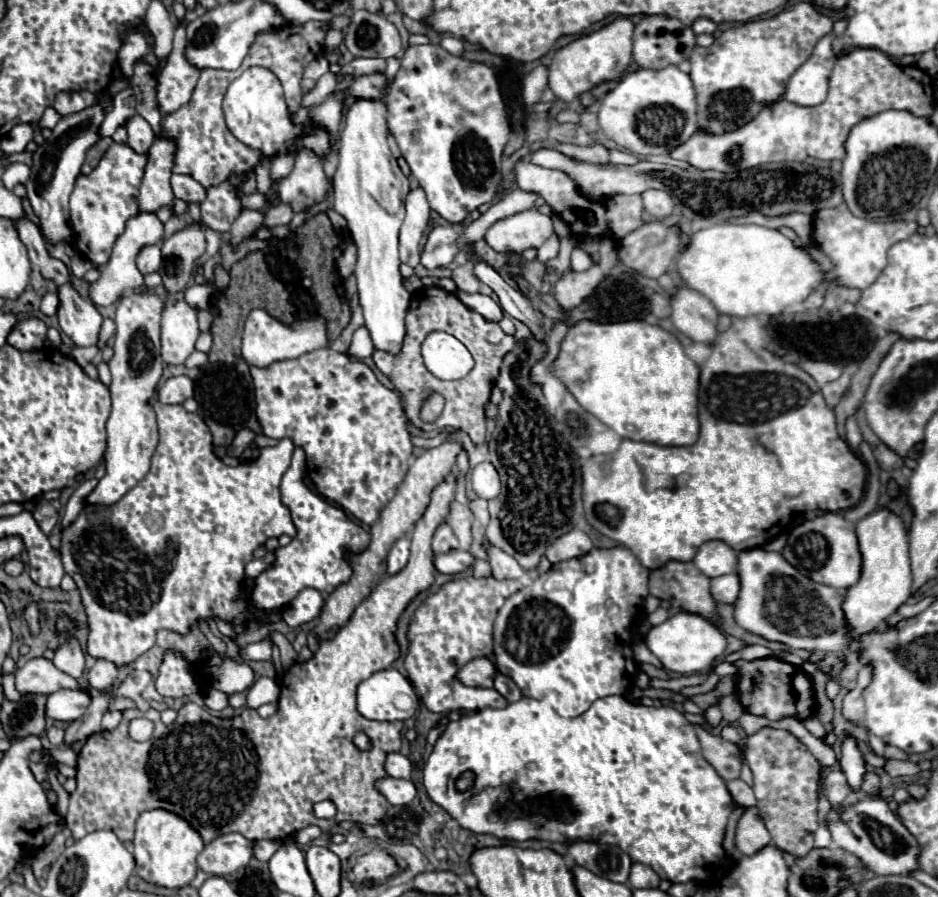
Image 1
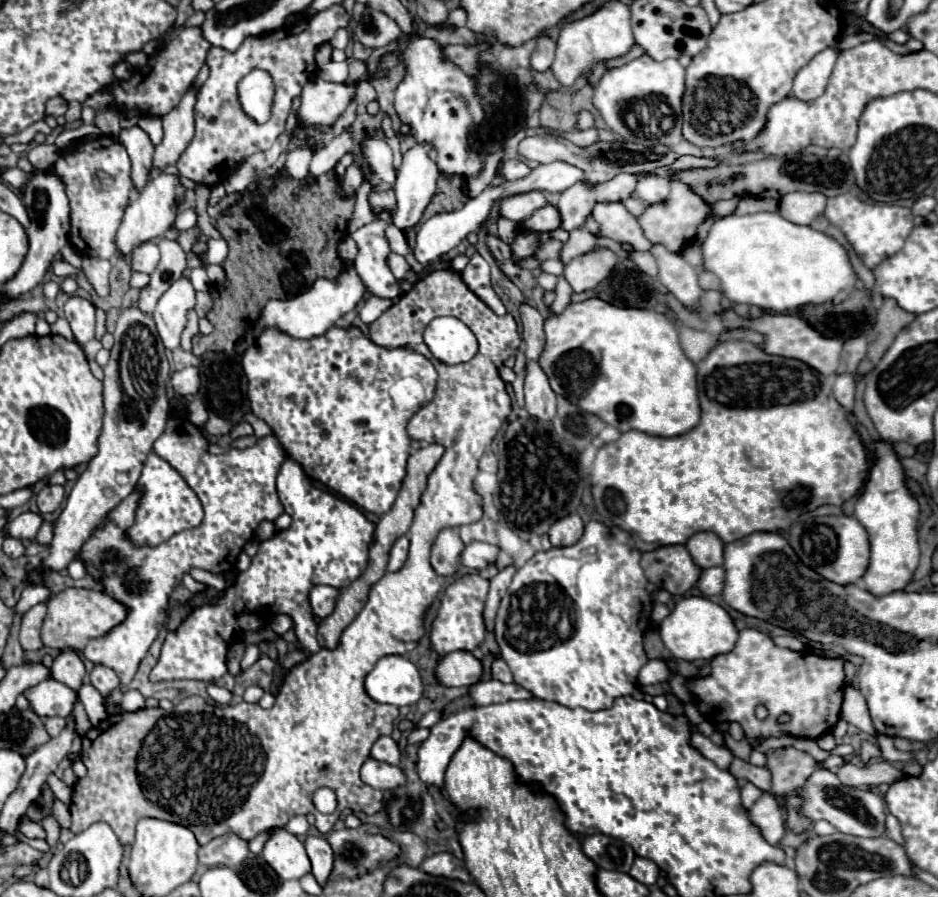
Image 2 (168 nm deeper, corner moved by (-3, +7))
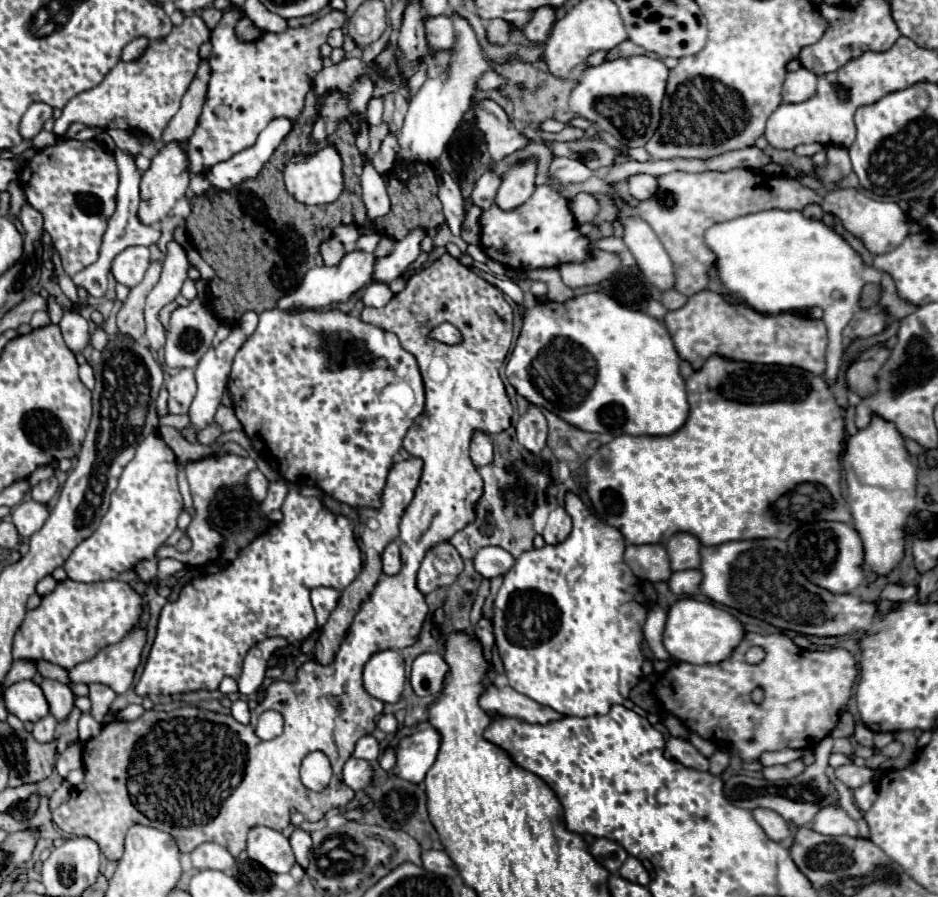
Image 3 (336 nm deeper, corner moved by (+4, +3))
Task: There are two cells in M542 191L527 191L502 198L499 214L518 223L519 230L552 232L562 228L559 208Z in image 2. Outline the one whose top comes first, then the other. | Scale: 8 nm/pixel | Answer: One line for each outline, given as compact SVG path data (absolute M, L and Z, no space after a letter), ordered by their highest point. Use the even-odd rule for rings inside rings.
M527 191L502 198L499 214L506 219L521 223L531 216L536 209L548 203L548 195L542 191Z
M548 202L544 207L536 209L531 216L518 224L519 230L537 232L552 232L562 228L562 219L559 208Z

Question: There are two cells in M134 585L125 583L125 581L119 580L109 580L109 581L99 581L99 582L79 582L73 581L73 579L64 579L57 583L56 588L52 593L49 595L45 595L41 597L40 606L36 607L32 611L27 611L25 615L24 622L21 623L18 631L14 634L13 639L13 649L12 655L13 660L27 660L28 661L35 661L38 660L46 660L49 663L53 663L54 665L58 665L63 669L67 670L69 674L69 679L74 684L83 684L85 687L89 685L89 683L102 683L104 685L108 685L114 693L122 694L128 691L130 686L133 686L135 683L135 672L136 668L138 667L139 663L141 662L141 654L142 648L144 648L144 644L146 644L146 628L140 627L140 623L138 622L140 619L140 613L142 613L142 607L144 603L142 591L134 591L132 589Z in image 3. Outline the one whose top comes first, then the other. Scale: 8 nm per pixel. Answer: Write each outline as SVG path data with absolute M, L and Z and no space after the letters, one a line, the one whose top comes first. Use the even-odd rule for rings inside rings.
M64 579L57 583L49 595L41 597L40 606L27 611L24 622L14 634L13 660L35 661L46 660L58 665L69 673L75 665L95 657L103 647L119 643L128 632L137 625L144 603L142 591L134 591L134 585L125 581L109 580L99 582L79 582Z
M137 622L137 625L119 643L103 647L92 659L82 661L82 663L75 665L68 673L69 679L74 684L83 684L85 687L89 683L102 683L108 685L114 693L126 693L128 688L135 683L134 671L136 671L136 668L141 662L140 653L142 653L144 644L146 644L146 631L146 628L140 627L140 623Z

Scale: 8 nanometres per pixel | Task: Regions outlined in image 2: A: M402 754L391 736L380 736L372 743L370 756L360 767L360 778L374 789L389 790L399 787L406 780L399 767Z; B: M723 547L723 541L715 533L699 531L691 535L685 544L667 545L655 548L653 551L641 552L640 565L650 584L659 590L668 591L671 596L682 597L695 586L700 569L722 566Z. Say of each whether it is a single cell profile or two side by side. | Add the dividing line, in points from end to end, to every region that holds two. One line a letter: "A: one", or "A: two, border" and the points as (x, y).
A: two, border (369, 756), (384, 761), (398, 766)
B: two, border (684, 544), (692, 561), (700, 568)

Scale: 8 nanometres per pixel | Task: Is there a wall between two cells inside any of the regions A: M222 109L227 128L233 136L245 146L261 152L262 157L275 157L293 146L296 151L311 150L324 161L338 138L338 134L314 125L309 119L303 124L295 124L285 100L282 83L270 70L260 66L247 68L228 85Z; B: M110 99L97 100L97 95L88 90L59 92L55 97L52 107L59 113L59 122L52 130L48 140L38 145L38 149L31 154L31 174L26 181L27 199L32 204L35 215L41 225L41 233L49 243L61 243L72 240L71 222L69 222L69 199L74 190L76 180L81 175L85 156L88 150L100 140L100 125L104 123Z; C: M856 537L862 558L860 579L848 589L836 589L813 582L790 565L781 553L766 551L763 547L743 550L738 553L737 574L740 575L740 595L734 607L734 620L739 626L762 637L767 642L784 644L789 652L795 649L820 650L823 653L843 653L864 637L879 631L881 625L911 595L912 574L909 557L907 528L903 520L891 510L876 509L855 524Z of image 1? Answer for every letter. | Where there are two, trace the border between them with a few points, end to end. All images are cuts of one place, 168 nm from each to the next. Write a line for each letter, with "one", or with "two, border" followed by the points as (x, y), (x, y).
A: one
B: two, border (97, 101), (82, 109), (60, 116)
C: two, border (844, 590), (844, 597), (840, 607), (845, 621), (845, 629), (853, 644)

